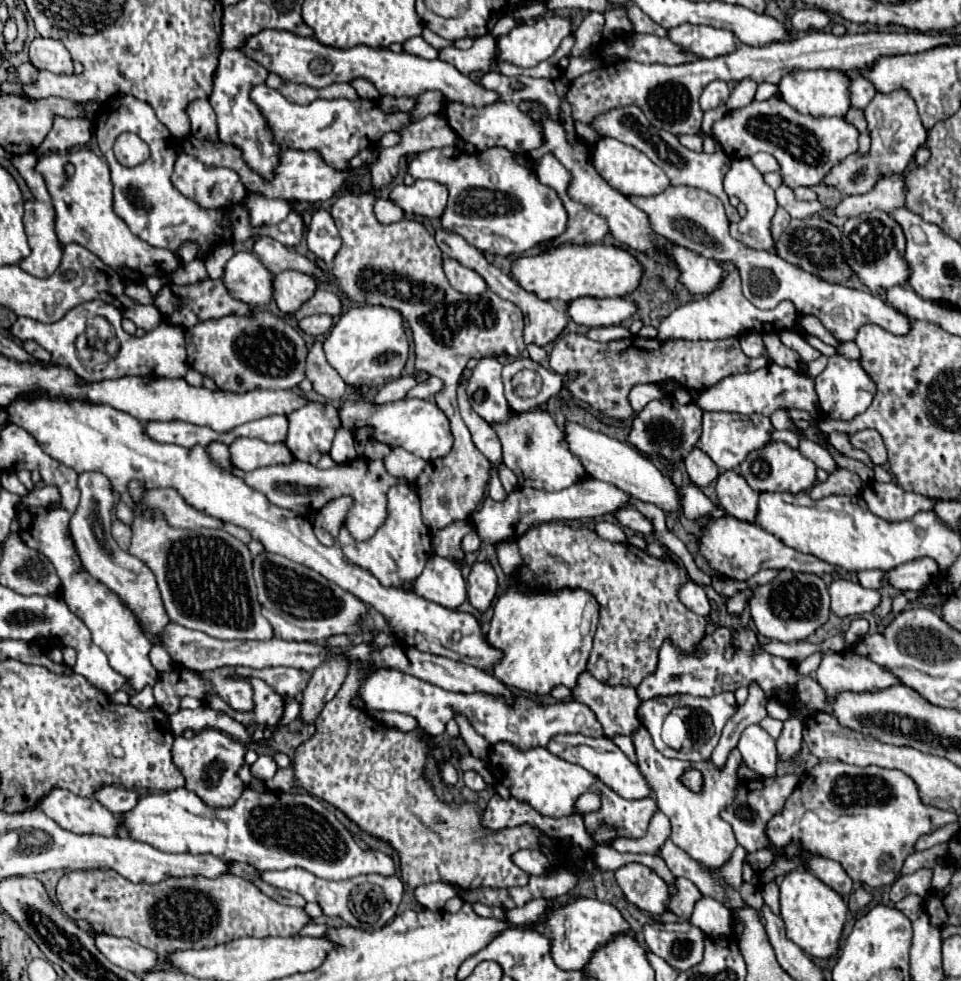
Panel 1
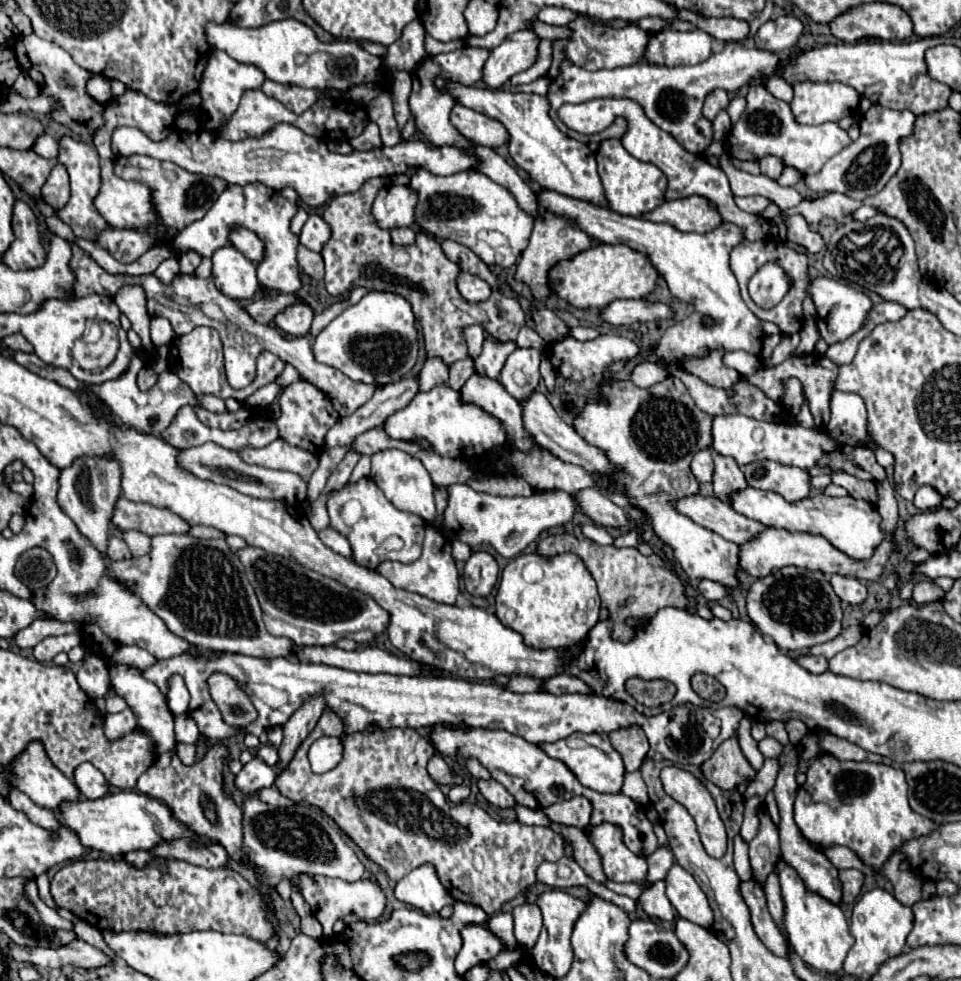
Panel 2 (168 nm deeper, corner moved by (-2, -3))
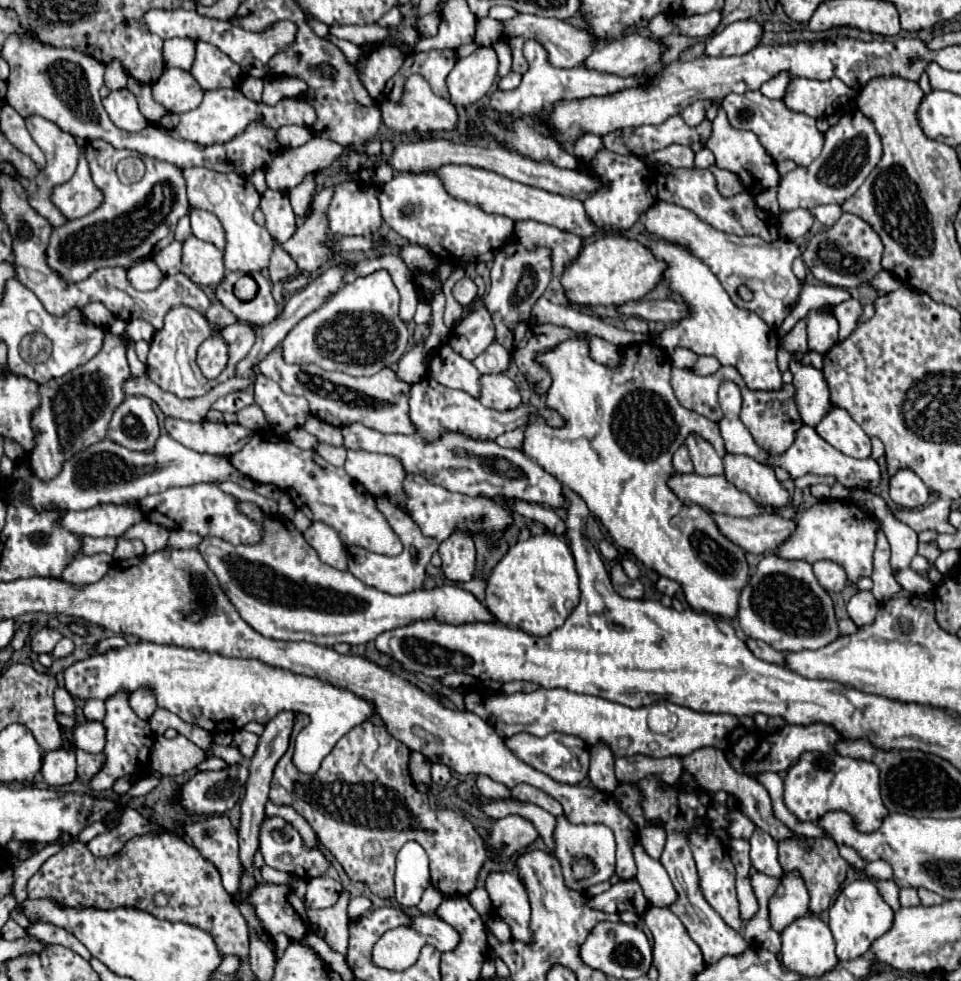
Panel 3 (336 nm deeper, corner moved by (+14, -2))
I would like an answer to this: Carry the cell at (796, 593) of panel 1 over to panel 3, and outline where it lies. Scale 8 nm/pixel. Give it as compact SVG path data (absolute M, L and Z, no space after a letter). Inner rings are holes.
M776 553L762 557L744 587L738 623L746 637L760 639L776 651L820 649L840 637L832 599L812 575L812 565L806 561L784 559Z

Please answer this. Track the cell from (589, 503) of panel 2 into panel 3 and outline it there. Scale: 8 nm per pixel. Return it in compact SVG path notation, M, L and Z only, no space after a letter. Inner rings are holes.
M352 423L342 429L346 449L364 449L374 453L386 453L400 459L406 473L424 475L430 483L436 483L452 493L464 493L470 497L506 497L528 503L542 503L550 507L566 509L562 485L556 477L546 473L536 461L526 457L520 449L504 449L498 443L480 443L480 439L468 439L468 435L444 435L436 443L424 443L418 433L412 435L386 435Z

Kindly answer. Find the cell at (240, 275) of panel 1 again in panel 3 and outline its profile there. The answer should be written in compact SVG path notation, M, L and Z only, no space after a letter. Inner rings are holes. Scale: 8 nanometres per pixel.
M190 235L182 243L182 273L196 285L218 285L224 279L224 255L208 241Z

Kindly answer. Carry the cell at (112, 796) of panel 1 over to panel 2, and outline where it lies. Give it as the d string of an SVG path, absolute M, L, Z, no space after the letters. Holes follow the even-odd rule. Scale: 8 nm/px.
M84 762L74 772L74 784L82 792L84 798L96 800L96 796L108 796L108 784L104 780L104 774L96 770L92 764Z

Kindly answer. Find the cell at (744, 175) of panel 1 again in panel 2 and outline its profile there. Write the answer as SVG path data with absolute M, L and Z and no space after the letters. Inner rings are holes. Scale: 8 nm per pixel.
M542 190L538 194L538 202L546 210L558 216L572 218L578 224L578 228L588 232L598 242L624 244L648 256L648 260L658 270L658 274L664 276L672 296L694 304L694 314L670 326L660 338L660 344L656 348L656 356L658 356L656 364L660 364L668 372L676 368L670 362L674 358L680 358L682 354L692 358L692 356L700 356L702 352L710 348L746 350L746 352L756 354L756 340L762 340L760 358L768 358L772 354L772 348L782 340L782 332L778 330L778 326L774 326L772 322L758 320L740 298L738 282L730 270L732 248L746 240L740 228L716 228L708 234L694 234L694 232L684 234L670 224L656 224L650 220L634 218L634 216L622 216L618 212L612 212L610 208L600 208L584 200L572 200L568 196L560 196L558 192L550 192L550 190ZM702 316L714 318L716 324L712 328L704 326L700 322Z

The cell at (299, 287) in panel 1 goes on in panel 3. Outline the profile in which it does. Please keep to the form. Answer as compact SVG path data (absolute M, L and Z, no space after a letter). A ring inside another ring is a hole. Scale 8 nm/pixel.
M206 167L182 169L182 175L186 181L190 205L214 213L224 227L224 237L226 237L224 265L226 265L226 269L240 271L240 273L252 273L252 271L266 269L276 241L270 237L270 233L262 225L256 225L252 219L252 213L260 205L260 195L254 189L254 185L248 179L244 179L242 175L208 171Z

